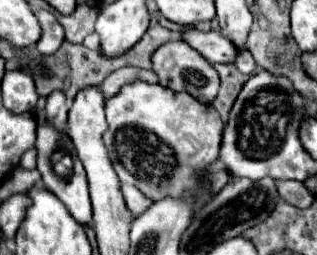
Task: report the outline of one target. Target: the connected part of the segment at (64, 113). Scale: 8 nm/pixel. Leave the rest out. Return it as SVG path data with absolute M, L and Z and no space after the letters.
M54 91L46 101L46 121L60 133L66 133L66 117L68 117L68 99L62 91Z

